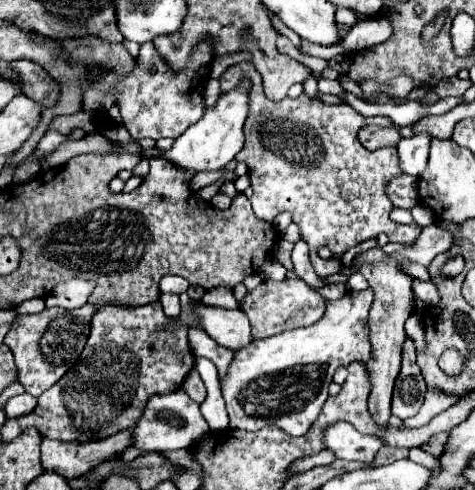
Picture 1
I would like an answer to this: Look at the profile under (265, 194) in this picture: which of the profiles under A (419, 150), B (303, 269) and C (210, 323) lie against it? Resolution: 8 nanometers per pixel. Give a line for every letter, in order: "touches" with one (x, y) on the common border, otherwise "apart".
A: touches (399, 160)
B: touches (310, 259)
C: apart

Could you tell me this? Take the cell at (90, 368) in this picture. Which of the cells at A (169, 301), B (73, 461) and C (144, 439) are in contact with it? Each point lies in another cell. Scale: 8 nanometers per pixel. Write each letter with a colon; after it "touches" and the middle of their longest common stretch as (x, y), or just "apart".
A: touches (163, 310)
B: touches (85, 441)
C: touches (148, 401)

